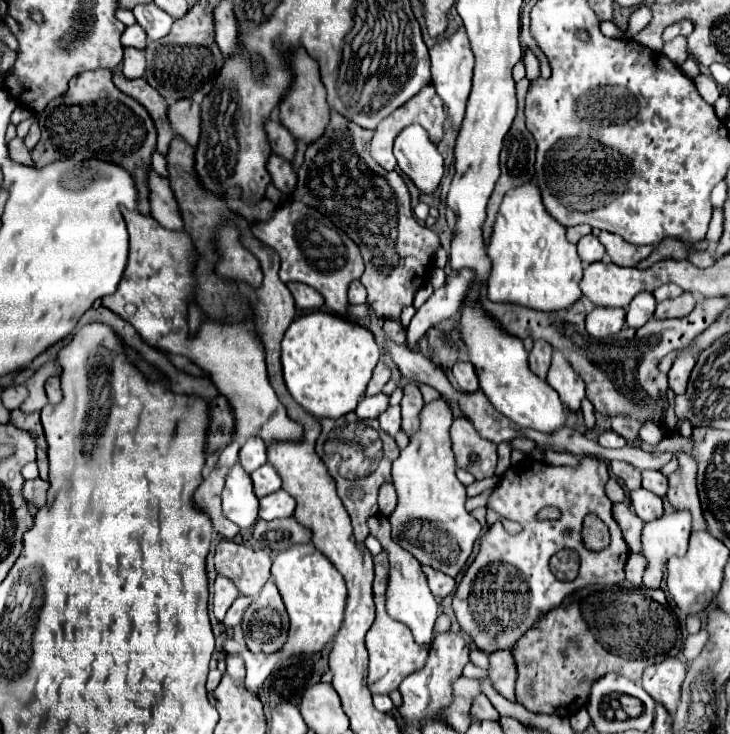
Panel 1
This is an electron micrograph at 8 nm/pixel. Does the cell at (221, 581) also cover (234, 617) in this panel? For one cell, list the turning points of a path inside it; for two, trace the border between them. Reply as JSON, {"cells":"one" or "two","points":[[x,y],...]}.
{"cells":"two","points":[[220,624],[224,620],[224,617],[226,616],[228,609],[230,609],[230,607],[232,606],[232,603],[234,603],[234,601],[241,594]]}

